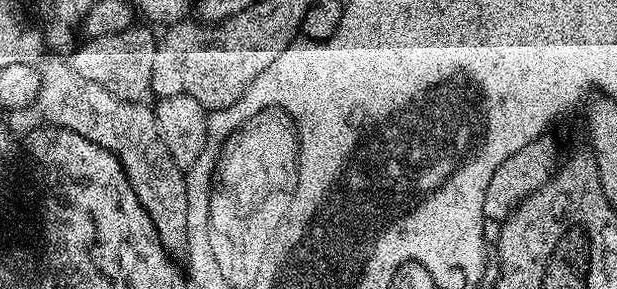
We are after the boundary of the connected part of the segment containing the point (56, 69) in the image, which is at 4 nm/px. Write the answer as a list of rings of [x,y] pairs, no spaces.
[[[46,58],[39,67],[41,84],[35,107],[41,110],[45,118],[42,120],[55,127],[71,129],[71,133],[79,133],[79,137],[87,137],[87,141],[112,153],[127,173],[127,181],[135,191],[139,205],[147,211],[165,250],[173,257],[184,256],[189,249],[187,175],[175,165],[171,153],[167,153],[167,145],[163,145],[154,108],[145,107],[144,102],[125,103],[111,97],[107,89],[79,77],[64,58],[53,58],[57,59]]]

